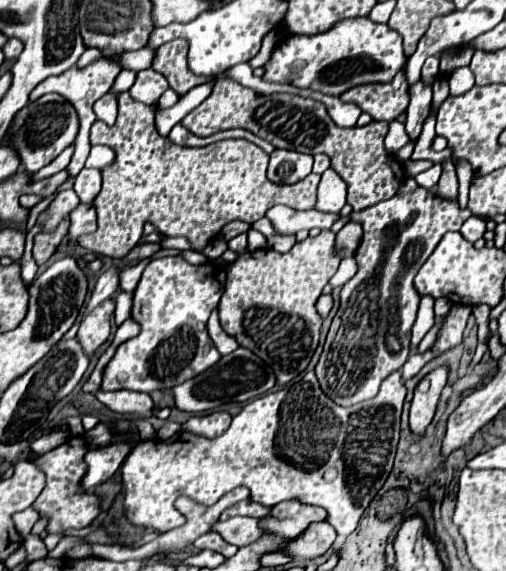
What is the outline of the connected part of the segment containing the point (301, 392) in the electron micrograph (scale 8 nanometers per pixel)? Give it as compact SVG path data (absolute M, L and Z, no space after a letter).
M397 370L395 374L383 380L377 398L361 402L351 408L343 408L343 406L335 406L335 402L331 402L323 394L323 390L319 390L319 382L313 372L305 372L305 376L291 388L269 392L243 406L243 410L233 418L227 432L217 438L179 432L165 442L163 440L139 442L121 468L123 470L121 486L125 490L127 520L135 526L153 528L157 532L169 532L185 524L185 516L181 516L173 506L179 494L187 494L189 498L205 506L213 506L221 496L225 496L239 484L245 484L251 490L251 500L267 508L291 498L297 498L303 504L325 508L329 514L327 522L337 530L341 538L347 538L357 528L371 500L377 496L387 476L391 474L393 458L399 442L399 418L401 418L405 392L407 390L403 386L401 372Z

